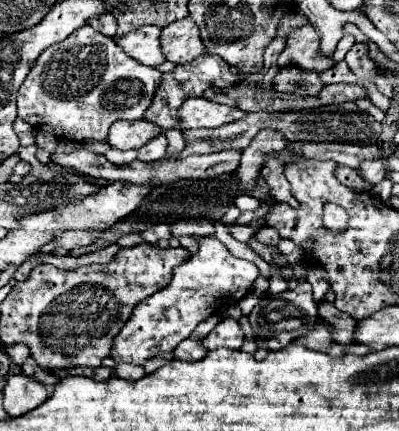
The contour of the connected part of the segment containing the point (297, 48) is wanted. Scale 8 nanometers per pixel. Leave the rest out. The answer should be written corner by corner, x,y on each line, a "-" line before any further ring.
313,26
295,28
285,36
285,50
277,58
279,68
297,66
301,70
323,72
331,68
335,62
319,54
319,36

